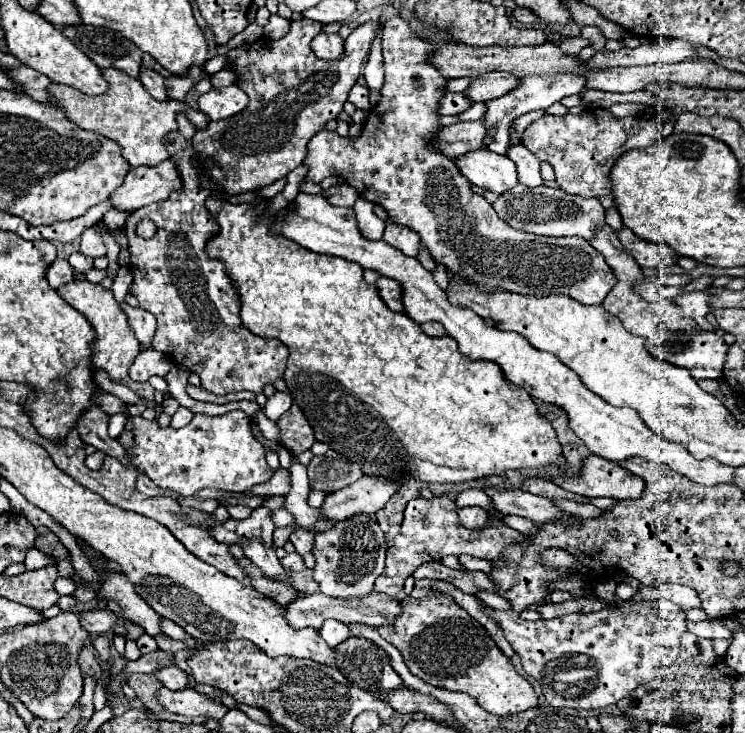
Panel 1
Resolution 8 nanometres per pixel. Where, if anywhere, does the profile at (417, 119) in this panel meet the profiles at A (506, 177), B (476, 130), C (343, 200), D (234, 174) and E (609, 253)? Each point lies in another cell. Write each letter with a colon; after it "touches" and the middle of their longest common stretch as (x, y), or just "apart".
A: touches (460, 171)
B: touches (437, 149)
C: touches (353, 188)
D: touches (308, 143)
E: touches (608, 266)

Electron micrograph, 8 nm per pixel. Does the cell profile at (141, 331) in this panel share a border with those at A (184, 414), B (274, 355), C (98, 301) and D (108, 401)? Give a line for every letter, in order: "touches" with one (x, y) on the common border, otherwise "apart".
A: apart
B: touches (156, 322)
C: touches (130, 326)
D: apart

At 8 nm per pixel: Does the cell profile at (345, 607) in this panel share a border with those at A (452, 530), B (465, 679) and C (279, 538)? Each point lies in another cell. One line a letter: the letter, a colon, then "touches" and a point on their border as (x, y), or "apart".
A: touches (387, 594)
B: touches (394, 617)
C: apart

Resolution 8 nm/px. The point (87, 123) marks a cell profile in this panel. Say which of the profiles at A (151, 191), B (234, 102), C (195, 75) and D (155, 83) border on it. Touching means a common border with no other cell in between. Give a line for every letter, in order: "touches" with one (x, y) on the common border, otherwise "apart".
A: touches (149, 166)
B: touches (204, 114)
C: touches (176, 100)
D: touches (148, 92)

